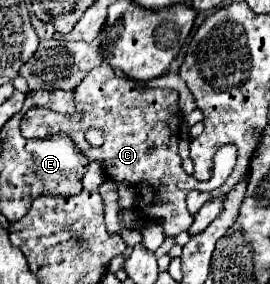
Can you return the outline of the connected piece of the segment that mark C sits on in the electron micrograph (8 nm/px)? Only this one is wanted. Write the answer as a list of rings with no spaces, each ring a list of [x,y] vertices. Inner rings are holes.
[[[102,62],[74,90],[74,102],[76,110],[72,116],[48,108],[30,108],[22,118],[22,134],[26,138],[68,134],[88,160],[102,164],[110,180],[140,190],[134,206],[138,214],[146,220],[160,222],[166,236],[178,236],[188,230],[194,216],[186,210],[186,194],[194,190],[196,178],[182,170],[182,158],[178,154],[178,92],[166,88],[138,90],[128,78],[114,76],[114,70]],[[92,126],[104,130],[106,140],[100,148],[88,146],[85,139],[86,130]]]

